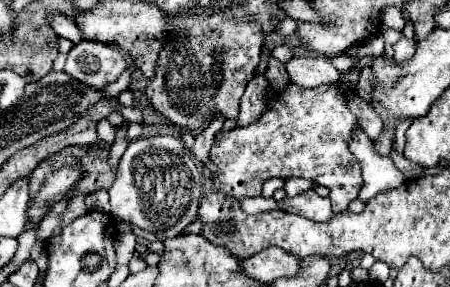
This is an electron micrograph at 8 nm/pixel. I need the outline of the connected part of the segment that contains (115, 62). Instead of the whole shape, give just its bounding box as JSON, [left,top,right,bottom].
[65,41,127,89]

